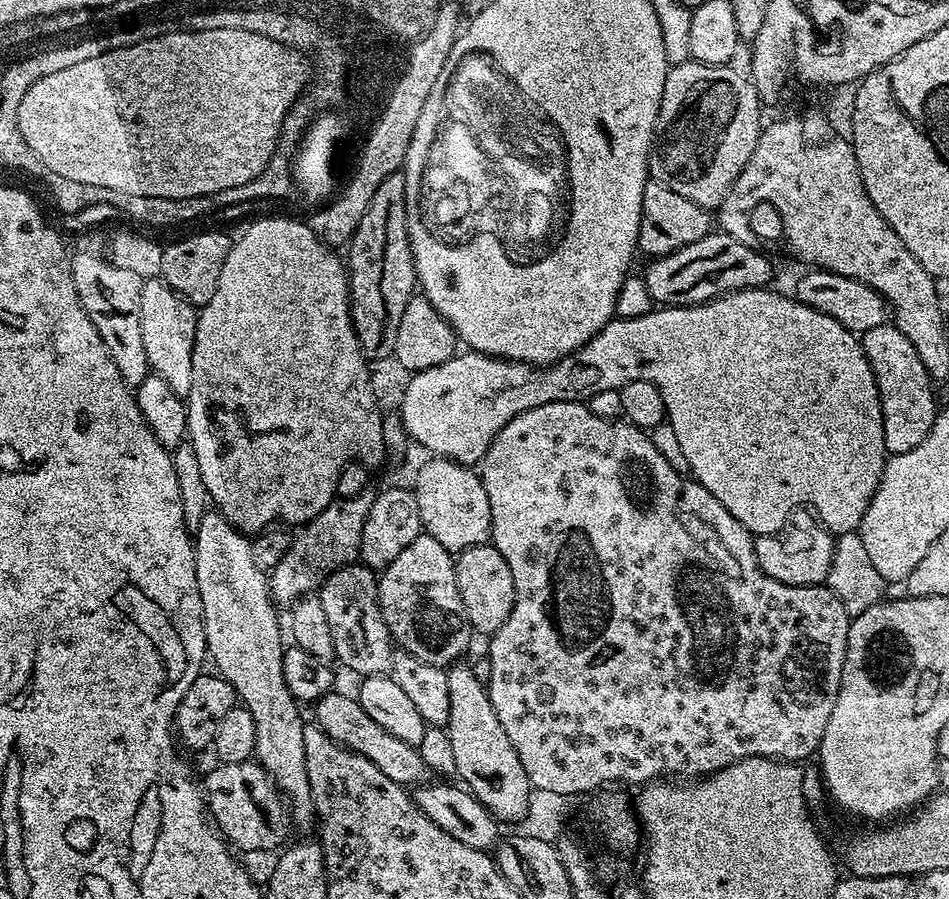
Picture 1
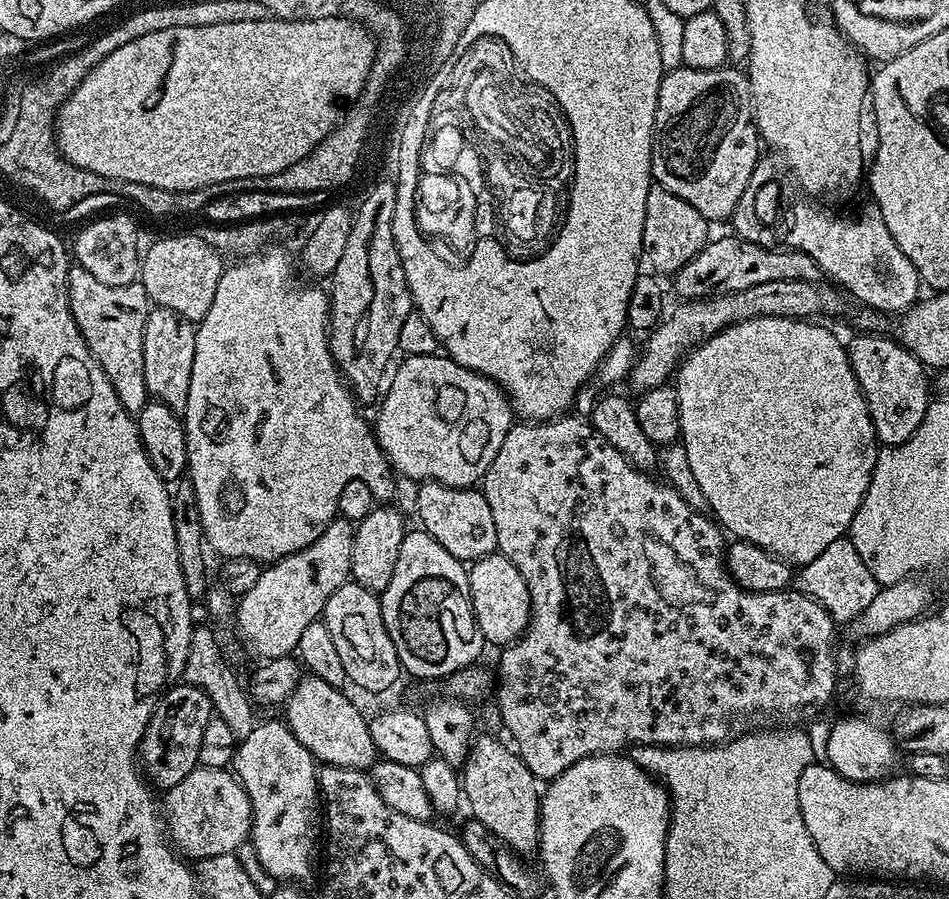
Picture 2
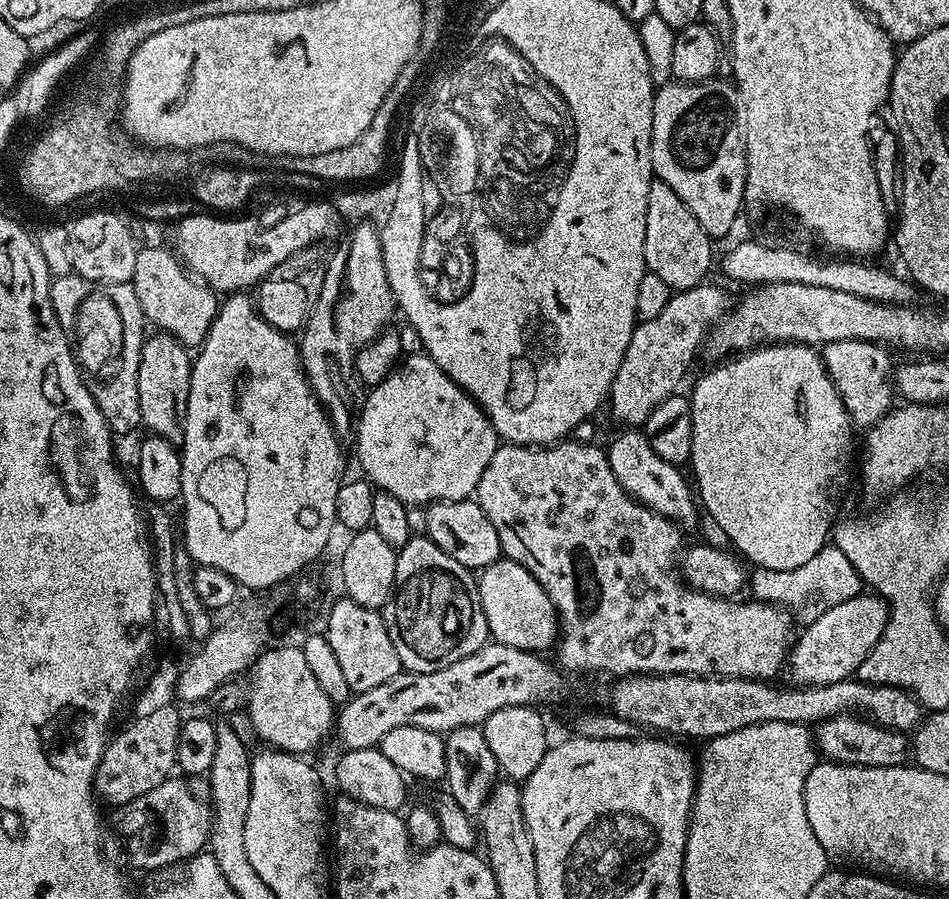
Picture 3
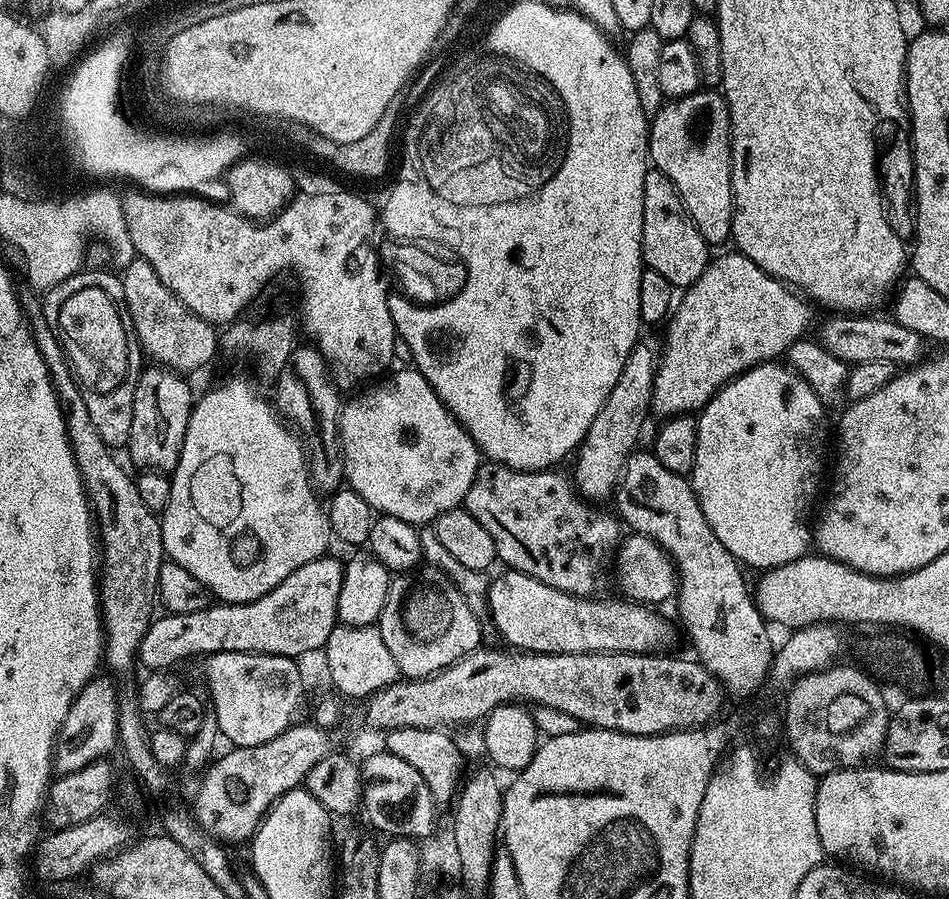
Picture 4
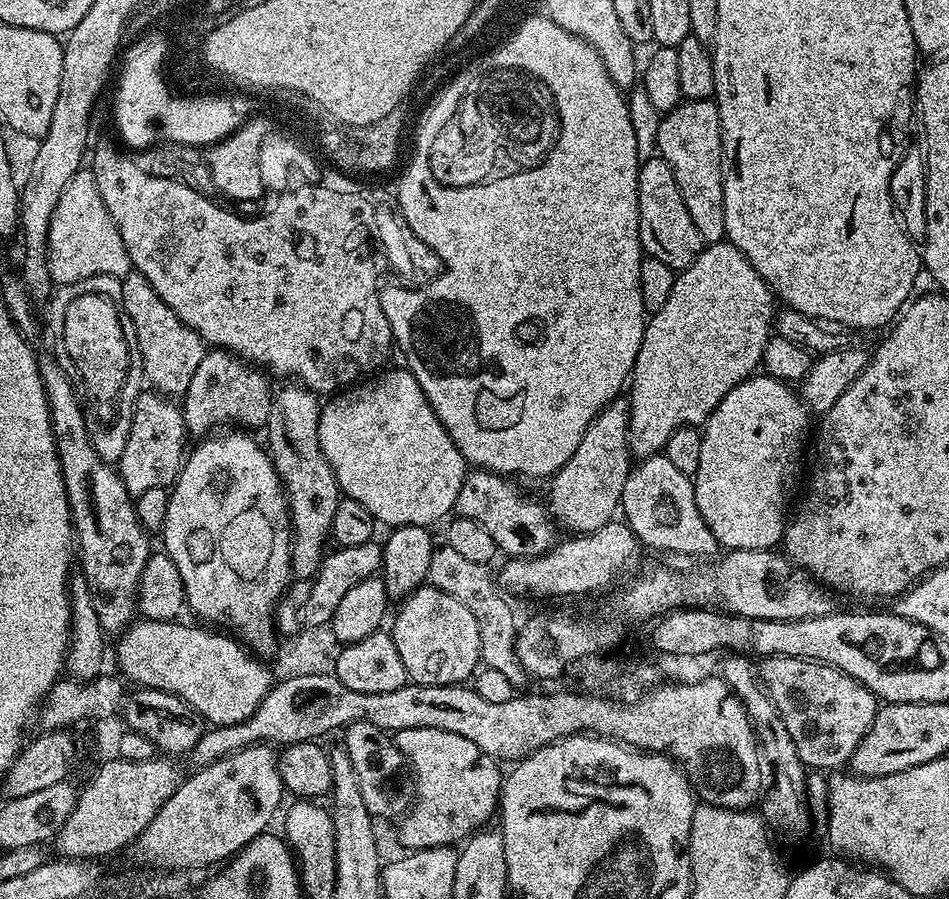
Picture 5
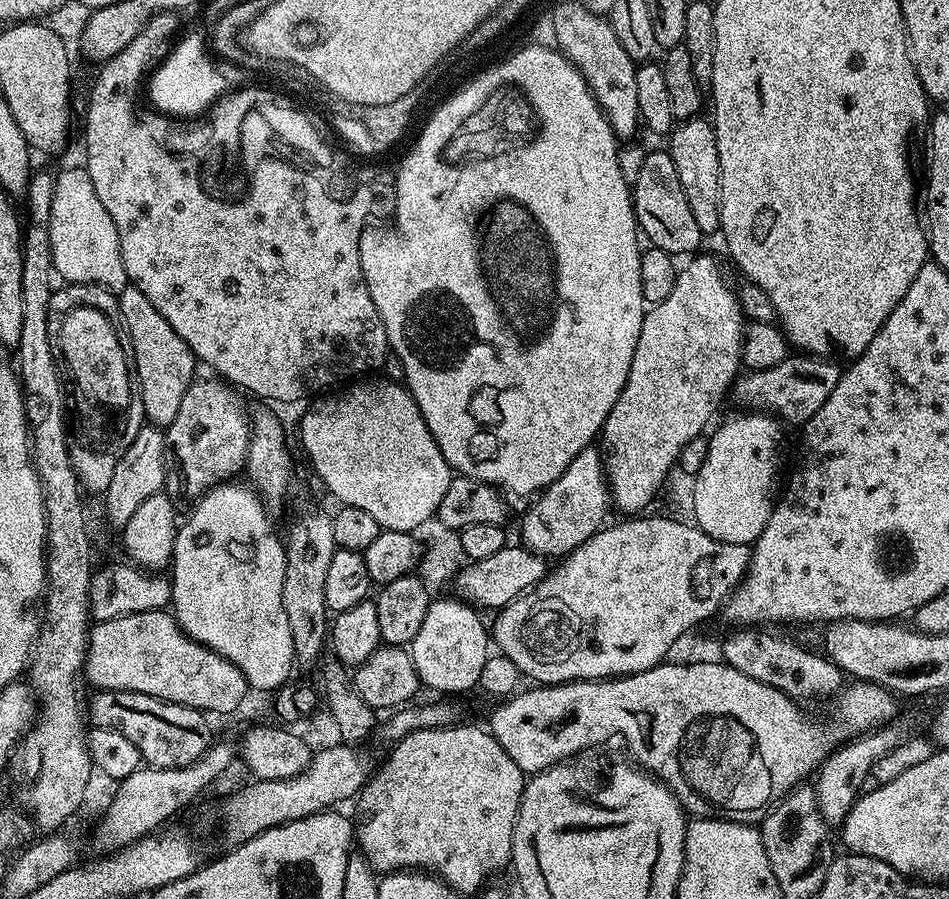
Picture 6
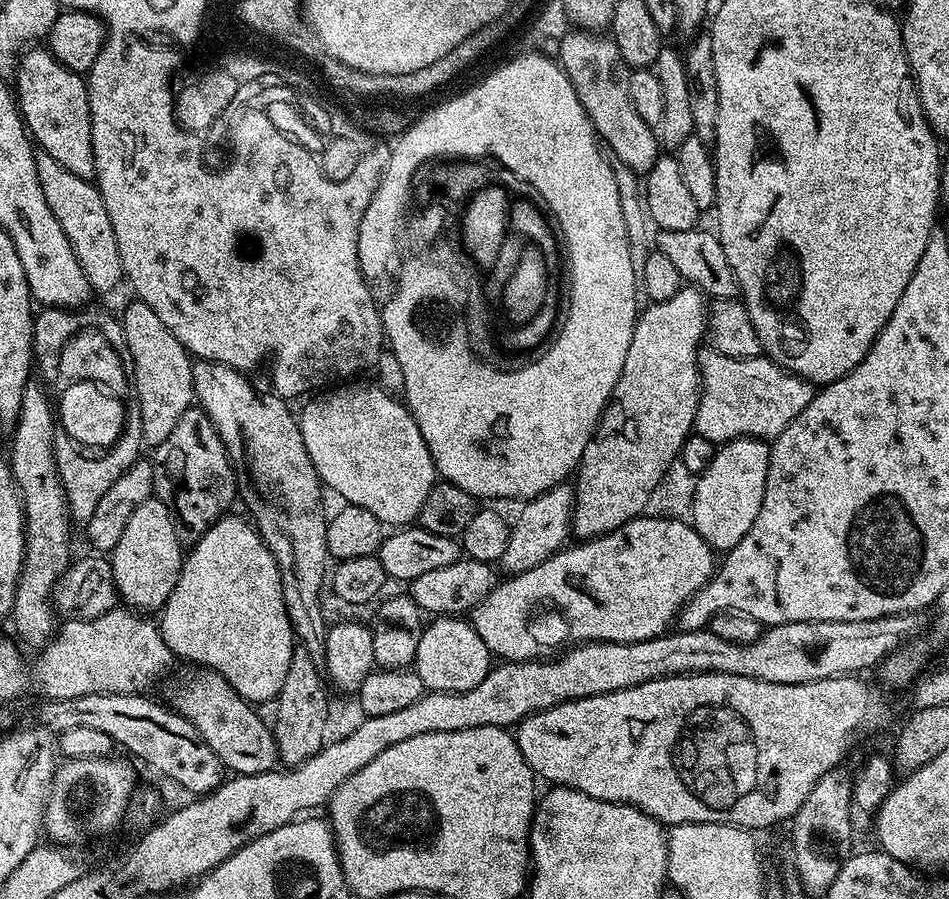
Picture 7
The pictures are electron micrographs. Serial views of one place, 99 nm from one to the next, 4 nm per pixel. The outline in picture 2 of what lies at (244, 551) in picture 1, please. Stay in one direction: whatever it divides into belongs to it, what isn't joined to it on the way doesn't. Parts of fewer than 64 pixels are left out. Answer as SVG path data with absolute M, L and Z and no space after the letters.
M283 719L257 723L248 737L241 739L232 755L231 771L243 784L252 807L250 843L258 862L277 882L300 882L312 876L312 859L318 856L318 841L322 836L322 801L318 791L318 764L310 750L294 738Z

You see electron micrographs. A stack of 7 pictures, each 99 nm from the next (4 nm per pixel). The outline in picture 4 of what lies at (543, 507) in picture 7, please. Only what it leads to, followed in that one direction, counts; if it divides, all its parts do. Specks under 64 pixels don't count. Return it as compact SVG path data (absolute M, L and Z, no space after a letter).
M637 342L630 358L626 358L626 366L622 366L622 374L618 374L618 382L614 382L614 390L602 402L602 410L598 410L598 418L590 422L590 430L586 434L584 443L575 453L576 476L575 483L579 491L589 501L604 502L615 493L620 477L624 474L624 467L629 456L637 447L636 439L644 428L644 423L650 417L652 406L652 387L656 377L658 363L657 349L652 349L645 342Z

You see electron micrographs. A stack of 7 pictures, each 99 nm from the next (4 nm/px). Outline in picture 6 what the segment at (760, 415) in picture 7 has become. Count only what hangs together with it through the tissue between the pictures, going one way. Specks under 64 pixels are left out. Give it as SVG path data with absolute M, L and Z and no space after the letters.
M808 354L789 355L788 359L780 362L778 366L741 375L735 381L734 396L736 392L737 398L745 404L743 406L745 409L767 410L779 417L781 421L797 420L797 425L803 426L814 414L818 414L822 402L826 402L834 386L838 386L842 368L832 360L835 359L813 358Z

